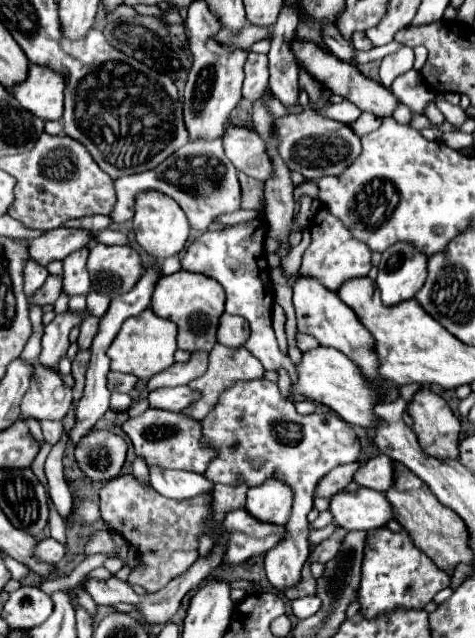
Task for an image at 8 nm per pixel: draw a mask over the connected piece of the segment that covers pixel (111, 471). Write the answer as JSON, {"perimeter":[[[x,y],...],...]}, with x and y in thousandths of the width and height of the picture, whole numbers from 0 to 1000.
{"perimeter":[[[189,676],[156,704],[164,732],[198,754],[227,754],[253,745],[265,719],[265,691],[236,676]]]}

